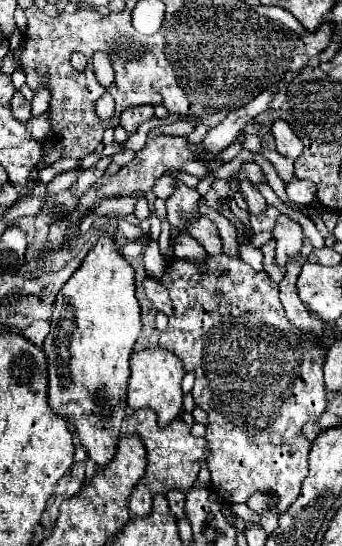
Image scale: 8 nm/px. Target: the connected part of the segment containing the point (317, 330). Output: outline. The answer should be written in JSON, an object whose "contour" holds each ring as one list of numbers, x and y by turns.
{"contour":[[288,262,286,264,286,274,284,274,282,282,280,282,280,300,282,300,282,306,286,310,286,318,294,326,310,328,310,332,314,336,326,338,320,318,314,318,314,314,310,314,310,306,306,306,296,294,298,274,300,274,300,262]]}

